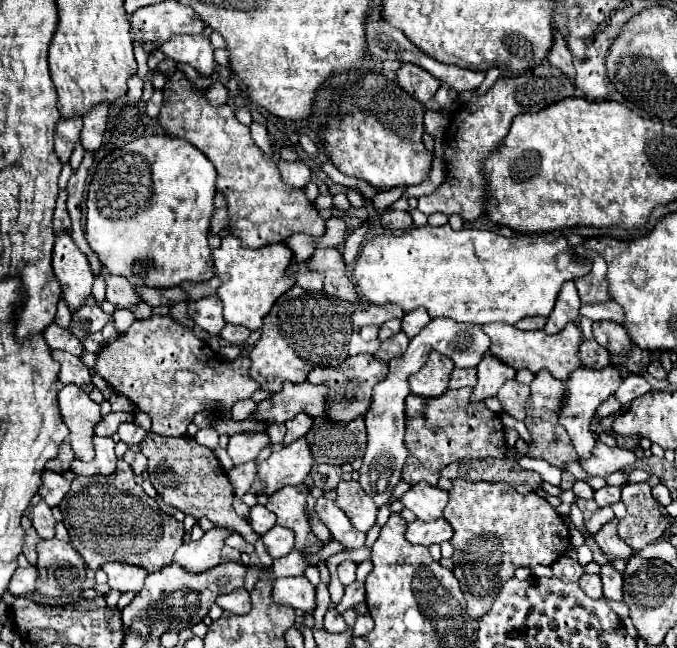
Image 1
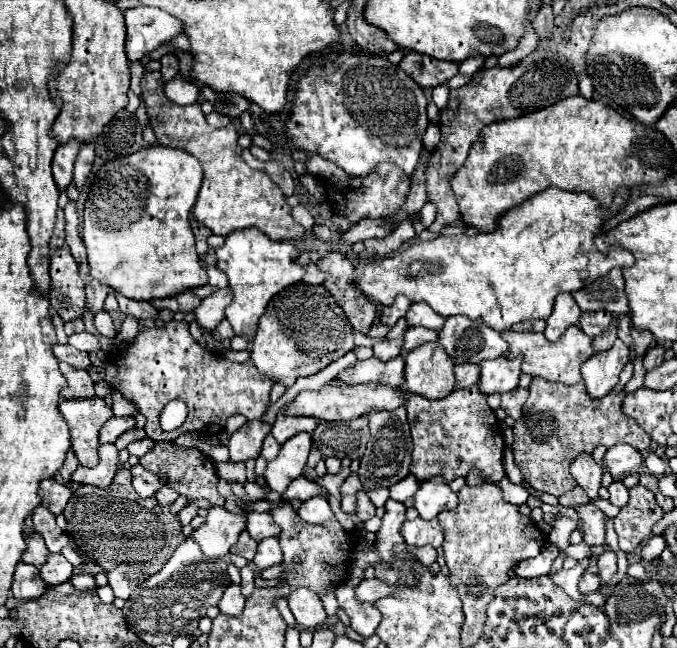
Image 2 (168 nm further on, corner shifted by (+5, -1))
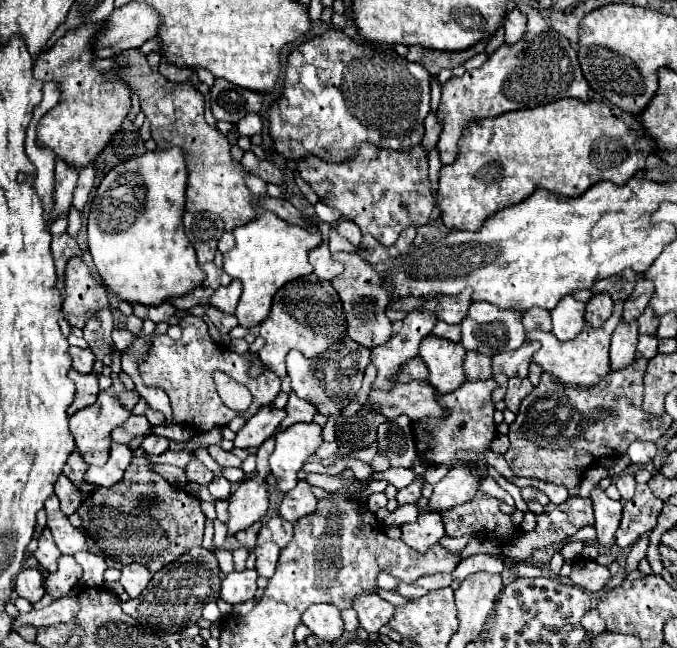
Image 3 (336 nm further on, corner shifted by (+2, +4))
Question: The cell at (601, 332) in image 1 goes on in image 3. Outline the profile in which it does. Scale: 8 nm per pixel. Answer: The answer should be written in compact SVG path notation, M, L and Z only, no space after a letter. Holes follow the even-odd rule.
M596 294L596 298L592 298L588 304L586 304L586 322L594 328L602 326L610 314L612 314L612 308L614 308L614 302L610 296L604 296L604 294Z

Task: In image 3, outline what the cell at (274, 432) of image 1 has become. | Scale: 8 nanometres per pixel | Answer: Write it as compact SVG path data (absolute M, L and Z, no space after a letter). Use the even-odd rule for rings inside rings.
M274 436L268 438L256 452L256 474L248 480L244 480L236 492L232 494L228 502L228 536L234 536L238 530L250 528L254 522L260 522L262 516L268 510L268 488L266 488L266 476L270 474L268 458L274 450Z

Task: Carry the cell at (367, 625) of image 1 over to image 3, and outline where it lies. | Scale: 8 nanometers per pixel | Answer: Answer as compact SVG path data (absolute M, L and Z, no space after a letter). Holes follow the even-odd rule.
M364 592L354 598L352 608L358 612L360 626L366 632L378 632L394 614L394 606L374 592Z

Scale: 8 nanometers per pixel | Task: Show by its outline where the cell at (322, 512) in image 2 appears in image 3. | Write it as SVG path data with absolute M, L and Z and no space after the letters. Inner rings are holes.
M300 480L296 488L284 494L278 514L288 522L296 522L306 514L316 512L316 506L318 506L318 498L312 494L312 486L306 480Z

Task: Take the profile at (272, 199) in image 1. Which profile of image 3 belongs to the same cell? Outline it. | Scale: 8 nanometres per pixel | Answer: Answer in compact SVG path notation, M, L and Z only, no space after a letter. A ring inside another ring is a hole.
M140 50L124 52L118 56L120 62L128 62L124 72L118 70L120 78L138 92L142 110L150 120L152 138L158 148L166 150L180 146L186 152L188 162L188 190L186 190L186 210L188 212L212 212L224 222L224 230L232 232L236 226L248 224L256 218L256 202L248 190L244 178L248 176L246 168L232 160L228 136L218 128L206 124L204 120L204 96L188 84L172 84L158 70L152 70L146 56Z

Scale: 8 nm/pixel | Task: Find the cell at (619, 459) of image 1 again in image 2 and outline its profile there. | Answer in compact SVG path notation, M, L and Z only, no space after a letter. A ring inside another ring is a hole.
M615 445L607 451L605 463L607 463L609 473L613 477L621 477L621 475L625 477L625 475L635 473L635 471L641 469L643 455L637 449L629 447L629 445Z

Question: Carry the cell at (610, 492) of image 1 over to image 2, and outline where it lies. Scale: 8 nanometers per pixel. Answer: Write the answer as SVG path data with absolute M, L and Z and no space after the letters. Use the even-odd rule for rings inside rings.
M613 481L611 485L609 485L609 493L611 493L611 503L613 505L617 505L617 507L623 507L623 505L627 505L627 501L629 501L629 491L627 491L627 487L621 483L621 481Z

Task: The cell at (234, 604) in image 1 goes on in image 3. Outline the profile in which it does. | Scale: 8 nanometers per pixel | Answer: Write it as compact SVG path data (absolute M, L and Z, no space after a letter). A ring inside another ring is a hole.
M244 570L244 572L230 572L224 580L222 580L222 590L220 590L220 598L228 604L240 604L246 602L250 598L254 598L256 592L256 578L258 572L256 570Z

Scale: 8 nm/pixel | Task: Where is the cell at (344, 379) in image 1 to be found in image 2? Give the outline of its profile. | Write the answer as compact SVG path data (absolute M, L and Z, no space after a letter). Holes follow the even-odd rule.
M371 357L367 361L357 361L353 369L343 369L339 373L341 381L347 385L355 383L381 383L381 385L395 385L401 387L405 381L405 361L403 357L391 359L387 363L381 363L379 359Z

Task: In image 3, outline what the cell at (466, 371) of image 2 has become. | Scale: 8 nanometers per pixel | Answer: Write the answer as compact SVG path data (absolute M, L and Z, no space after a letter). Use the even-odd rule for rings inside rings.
M468 352L464 358L466 380L484 380L492 376L492 360L480 352Z

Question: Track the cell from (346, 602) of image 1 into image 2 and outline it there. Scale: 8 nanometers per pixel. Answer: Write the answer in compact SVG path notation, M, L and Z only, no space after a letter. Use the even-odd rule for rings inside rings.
M365 579L359 587L355 587L357 599L359 601L367 601L367 603L375 603L381 597L387 597L389 593L393 593L397 587L391 587L389 583L381 581L381 579Z

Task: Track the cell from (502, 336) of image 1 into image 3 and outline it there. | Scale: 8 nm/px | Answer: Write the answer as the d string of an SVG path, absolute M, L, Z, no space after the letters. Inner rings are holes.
M622 302L614 304L614 314L610 316L610 320L600 326L600 328L592 328L590 324L586 324L580 334L568 342L560 342L552 332L542 332L542 330L528 330L526 332L526 340L532 342L540 342L540 350L532 356L532 360L544 368L544 372L552 374L560 384L578 384L578 386L592 386L596 384L602 376L606 376L610 372L608 368L608 344L610 344L610 336L614 332L614 328L620 322L620 308Z

